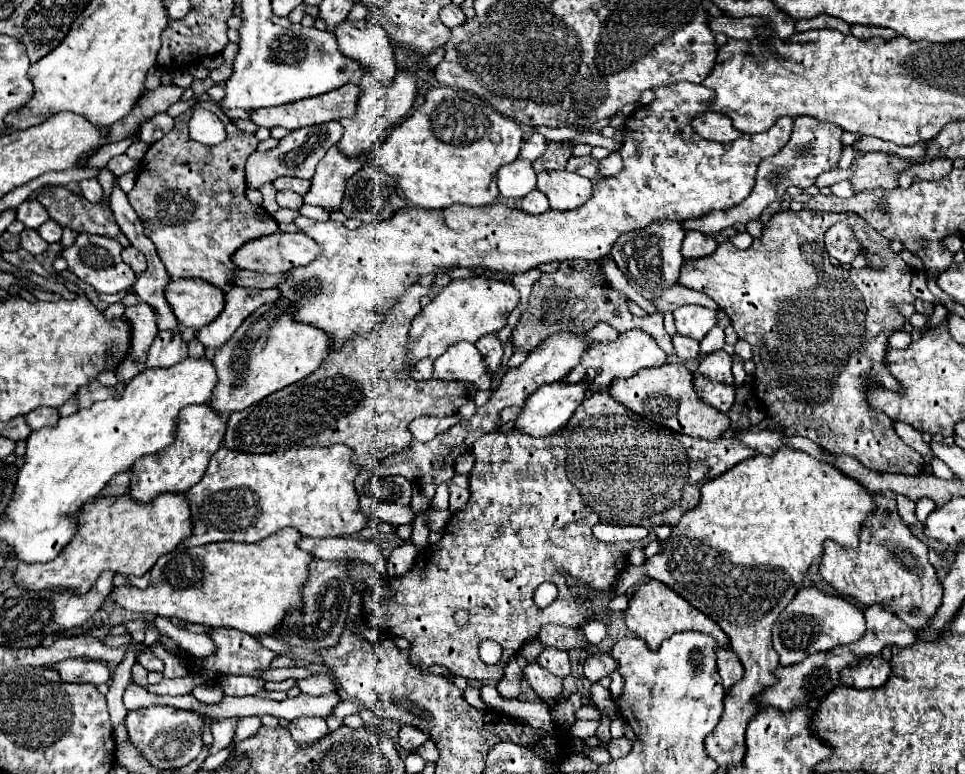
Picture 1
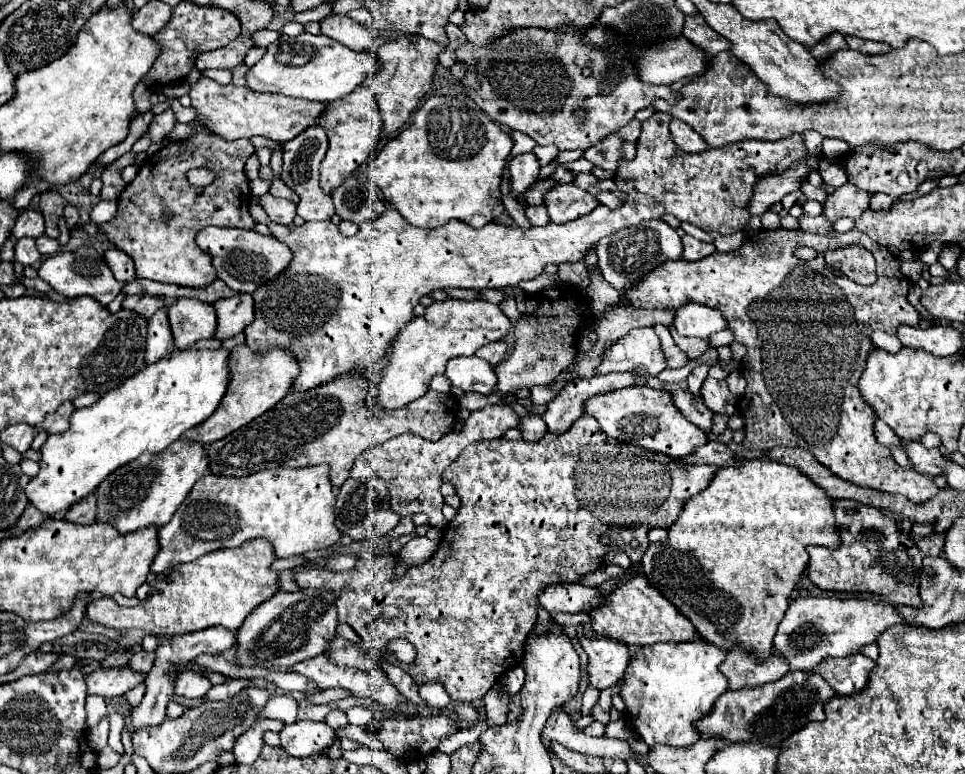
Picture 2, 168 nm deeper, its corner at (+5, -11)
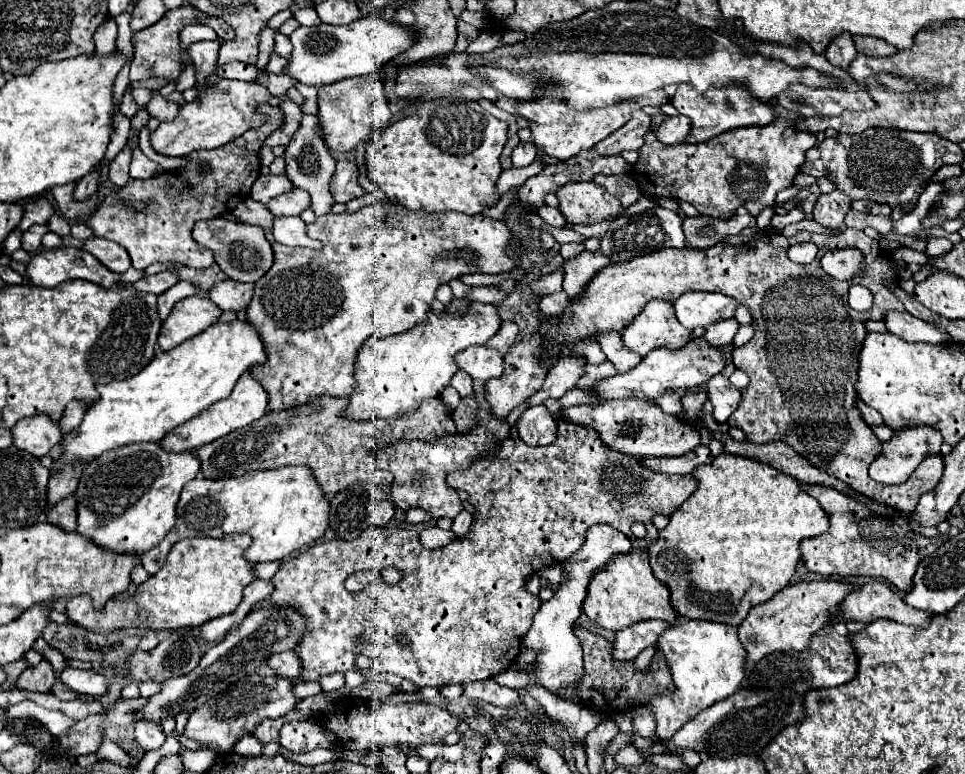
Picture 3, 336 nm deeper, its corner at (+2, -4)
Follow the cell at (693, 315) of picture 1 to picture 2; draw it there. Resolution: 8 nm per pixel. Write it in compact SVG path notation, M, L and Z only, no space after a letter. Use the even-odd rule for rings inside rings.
M684 304L674 314L674 326L680 336L696 336L696 338L708 338L710 334L726 328L726 318L722 312L710 306L702 304Z

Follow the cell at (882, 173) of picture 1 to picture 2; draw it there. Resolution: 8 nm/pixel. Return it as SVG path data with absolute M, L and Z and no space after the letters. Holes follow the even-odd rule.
M844 184L838 190L834 190L832 194L828 194L826 202L824 202L824 210L822 214L826 216L826 220L830 224L834 224L840 218L858 218L870 204L870 194L856 188L854 184Z

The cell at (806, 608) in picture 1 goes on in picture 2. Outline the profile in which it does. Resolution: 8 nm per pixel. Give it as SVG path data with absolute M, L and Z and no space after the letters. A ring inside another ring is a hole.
M796 598L790 602L784 620L774 636L774 648L790 664L790 670L812 670L824 658L844 658L860 652L862 646L876 642L876 638L890 626L900 624L902 614L888 602L874 598Z

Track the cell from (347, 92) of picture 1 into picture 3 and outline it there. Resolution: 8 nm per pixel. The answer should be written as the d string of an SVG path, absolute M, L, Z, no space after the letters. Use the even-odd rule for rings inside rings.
M199 41L189 47L189 55L195 67L195 77L197 77L195 89L199 91L199 95L195 101L185 103L181 107L181 113L175 117L175 121L161 123L151 133L151 145L157 153L181 157L199 149L217 149L233 141L233 137L239 137L241 133L249 129L257 129L259 125L267 123L267 117L257 107L263 103L269 103L271 99L269 90L259 83L217 77L215 75L217 51L219 51L217 41Z

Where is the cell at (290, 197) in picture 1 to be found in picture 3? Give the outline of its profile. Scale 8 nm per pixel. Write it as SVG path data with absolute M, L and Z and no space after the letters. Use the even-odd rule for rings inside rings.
M293 189L289 193L277 195L267 203L267 209L271 209L271 213L275 217L283 217L283 215L299 215L303 209L309 207L309 193L301 191L301 189Z

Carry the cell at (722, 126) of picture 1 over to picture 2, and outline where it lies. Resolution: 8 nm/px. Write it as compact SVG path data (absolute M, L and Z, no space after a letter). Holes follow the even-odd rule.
M672 118L672 122L670 122L670 134L672 134L674 144L682 152L702 152L702 150L708 150L708 146L702 140L702 136L698 136L688 124L684 124L678 118Z

